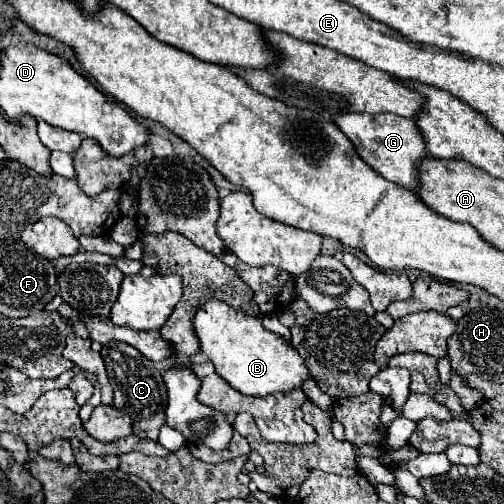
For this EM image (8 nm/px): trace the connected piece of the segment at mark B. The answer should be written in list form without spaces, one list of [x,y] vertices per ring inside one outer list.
[[[206,301],[192,319],[200,351],[212,361],[216,373],[236,391],[252,397],[264,397],[278,391],[300,387],[310,377],[302,357],[278,333],[262,327],[260,317],[236,311],[224,301]]]

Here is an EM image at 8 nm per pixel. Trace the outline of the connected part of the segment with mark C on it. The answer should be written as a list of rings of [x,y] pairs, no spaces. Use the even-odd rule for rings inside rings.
[[[112,341],[102,347],[100,351],[106,371],[110,377],[110,383],[114,387],[114,407],[118,411],[126,411],[132,415],[132,433],[136,437],[146,437],[146,439],[158,439],[160,427],[166,423],[166,385],[162,379],[160,369],[146,359],[142,353],[138,353],[134,347],[124,345],[120,341]]]

